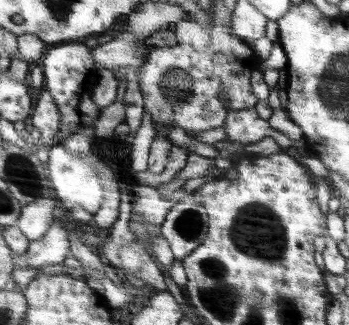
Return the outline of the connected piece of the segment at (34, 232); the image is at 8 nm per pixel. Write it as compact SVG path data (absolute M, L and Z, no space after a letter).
M53 195L50 198L36 198L21 208L21 217L16 226L29 241L38 240L48 232L48 228L55 222L52 210L57 203Z

